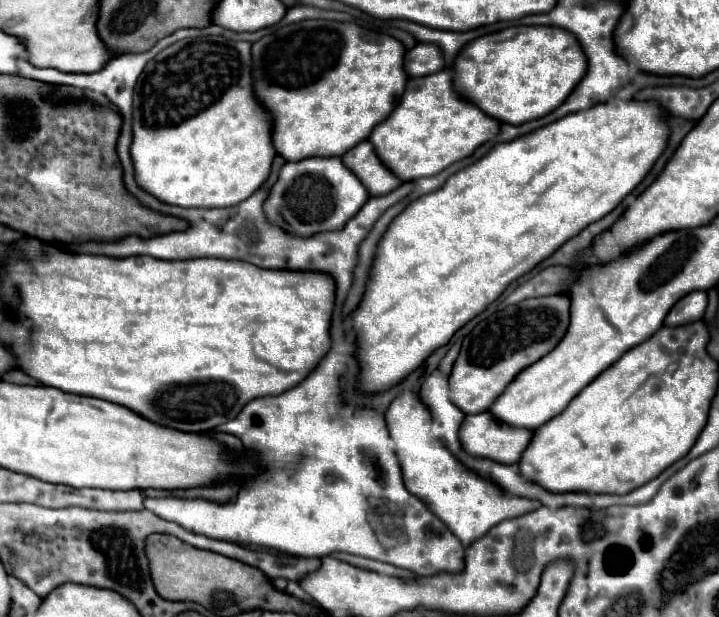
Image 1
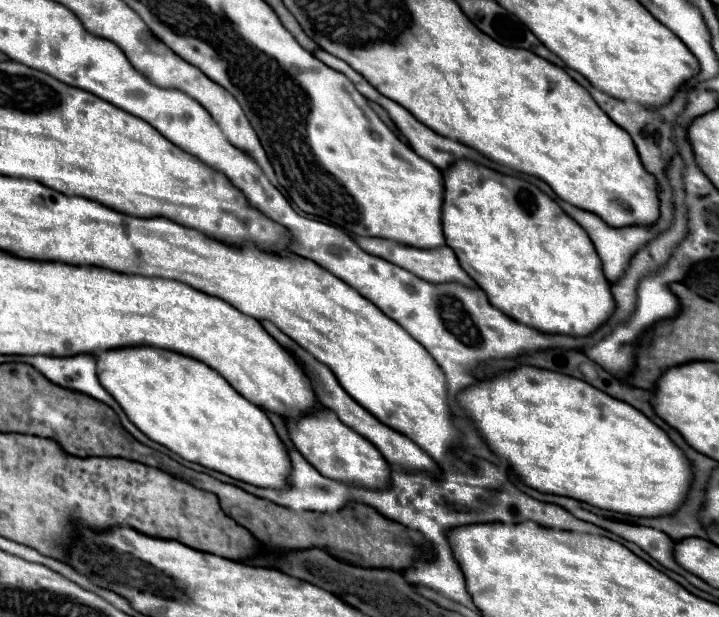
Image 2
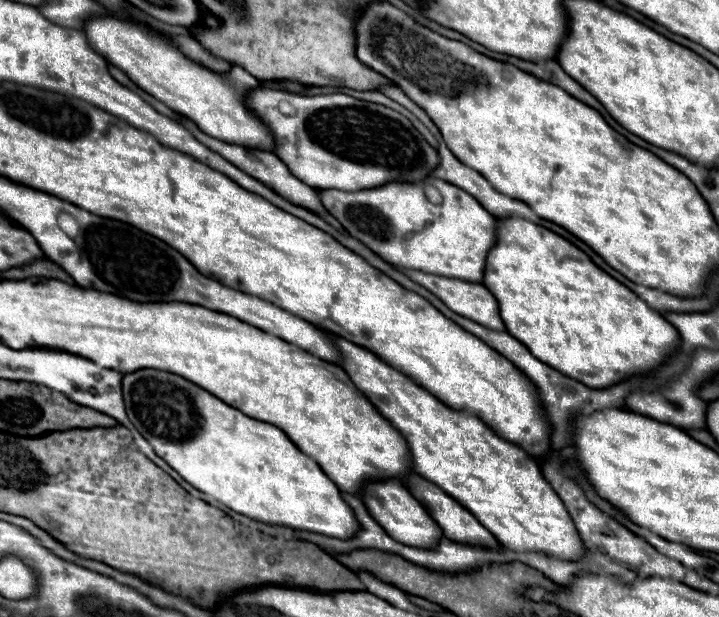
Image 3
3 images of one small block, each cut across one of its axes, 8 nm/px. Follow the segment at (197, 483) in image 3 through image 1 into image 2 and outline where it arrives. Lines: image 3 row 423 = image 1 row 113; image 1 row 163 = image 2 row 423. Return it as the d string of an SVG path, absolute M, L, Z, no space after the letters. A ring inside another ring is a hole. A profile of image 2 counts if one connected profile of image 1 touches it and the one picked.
M116 348L112 352L104 352L96 356L98 378L102 386L114 396L124 414L144 432L150 440L166 446L174 454L182 456L188 462L196 462L204 468L222 472L236 480L244 480L248 484L256 484L260 488L286 488L288 476L292 472L292 464L288 460L288 452L278 438L268 416L246 398L242 398L216 370L210 366L160 348Z

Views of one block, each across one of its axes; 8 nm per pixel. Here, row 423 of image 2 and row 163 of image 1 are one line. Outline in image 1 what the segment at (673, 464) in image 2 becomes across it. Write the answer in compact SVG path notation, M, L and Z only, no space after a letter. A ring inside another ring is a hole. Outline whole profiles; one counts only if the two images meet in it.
M620 102L616 106L600 104L592 106L592 110L584 110L580 114L570 114L568 118L560 118L544 128L538 128L534 132L528 132L524 136L518 136L512 142L496 144L484 158L480 158L476 164L466 166L464 170L452 174L446 184L426 196L420 196L418 200L410 202L402 214L398 214L388 230L384 232L382 240L378 242L378 250L374 254L374 264L368 274L364 296L354 312L354 330L356 330L356 342L358 342L358 390L364 394L378 394L384 392L398 382L402 382L408 374L412 374L436 348L448 344L448 340L454 336L456 330L460 330L468 320L484 312L516 278L528 274L536 264L540 264L544 258L554 254L566 240L580 234L588 224L600 220L608 212L612 212L626 194L630 194L642 178L648 174L656 158L662 154L668 140L668 126L664 122L664 114L660 114L660 108L654 102Z

